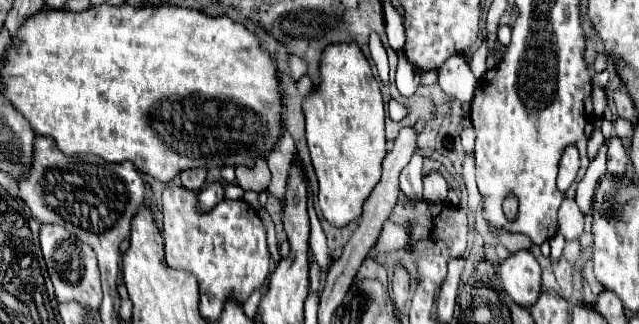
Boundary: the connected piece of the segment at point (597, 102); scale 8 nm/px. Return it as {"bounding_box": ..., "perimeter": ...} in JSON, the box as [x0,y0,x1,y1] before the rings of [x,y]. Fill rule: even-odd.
{"bounding_box":[593,88,607,118],"perimeter":[[[601,88],[593,90],[593,108],[595,108],[595,116],[601,118],[603,116],[603,110],[607,106],[607,98],[605,98],[605,92]]]}

